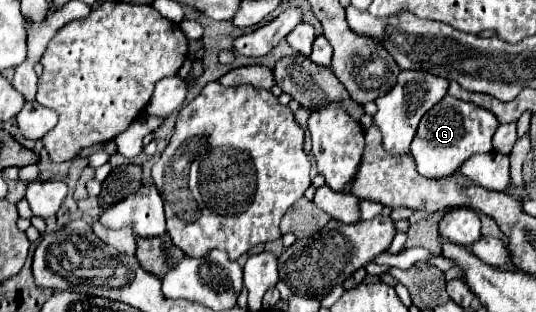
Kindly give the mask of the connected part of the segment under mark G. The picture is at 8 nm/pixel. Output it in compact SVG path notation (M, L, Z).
M445 96L433 106L433 110L429 110L429 114L425 114L425 118L421 118L417 134L413 138L411 156L415 158L417 172L435 180L453 176L473 154L487 154L493 150L491 138L497 126L499 120L489 110L479 108L471 102L457 100L453 96Z

